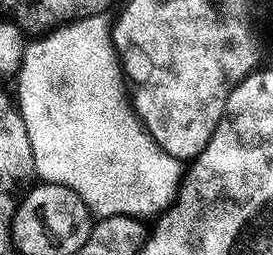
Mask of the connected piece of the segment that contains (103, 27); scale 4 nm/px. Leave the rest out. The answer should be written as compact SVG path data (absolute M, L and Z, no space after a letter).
M107 16L83 17L57 26L25 46L16 72L16 106L30 139L34 171L47 184L70 187L78 194L93 218L129 216L153 218L176 200L184 165L156 144L132 108L123 70L112 42Z

